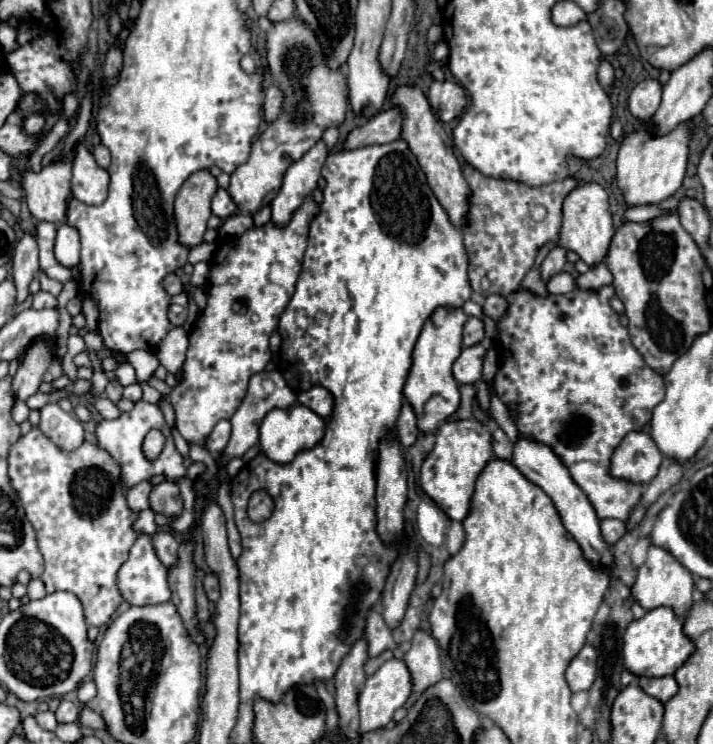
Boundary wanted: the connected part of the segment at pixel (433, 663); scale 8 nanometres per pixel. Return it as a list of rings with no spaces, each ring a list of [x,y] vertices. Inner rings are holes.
[[[421,629],[413,635],[411,649],[405,653],[403,659],[407,661],[407,667],[411,669],[415,685],[413,685],[413,695],[409,697],[409,703],[405,707],[401,707],[399,711],[395,711],[395,715],[393,715],[393,721],[397,721],[397,723],[407,715],[407,707],[411,705],[411,701],[415,701],[415,697],[419,697],[419,693],[423,689],[427,689],[427,685],[433,685],[435,681],[439,681],[443,677],[439,645],[429,633],[425,633]]]

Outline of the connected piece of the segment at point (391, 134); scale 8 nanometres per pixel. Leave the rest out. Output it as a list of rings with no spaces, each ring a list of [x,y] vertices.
[[[393,107],[389,111],[381,111],[379,115],[371,117],[365,125],[349,131],[347,139],[343,141],[343,149],[351,151],[375,143],[391,143],[399,139],[399,135],[401,135],[401,111]]]

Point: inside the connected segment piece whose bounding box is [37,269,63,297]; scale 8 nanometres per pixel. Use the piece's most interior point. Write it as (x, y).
(50, 285)

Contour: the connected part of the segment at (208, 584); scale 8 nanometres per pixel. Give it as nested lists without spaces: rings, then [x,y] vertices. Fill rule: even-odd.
[[[207,573],[207,577],[205,577],[205,593],[207,593],[207,597],[211,599],[211,601],[217,601],[219,599],[219,579],[217,579],[217,575],[215,573]]]

